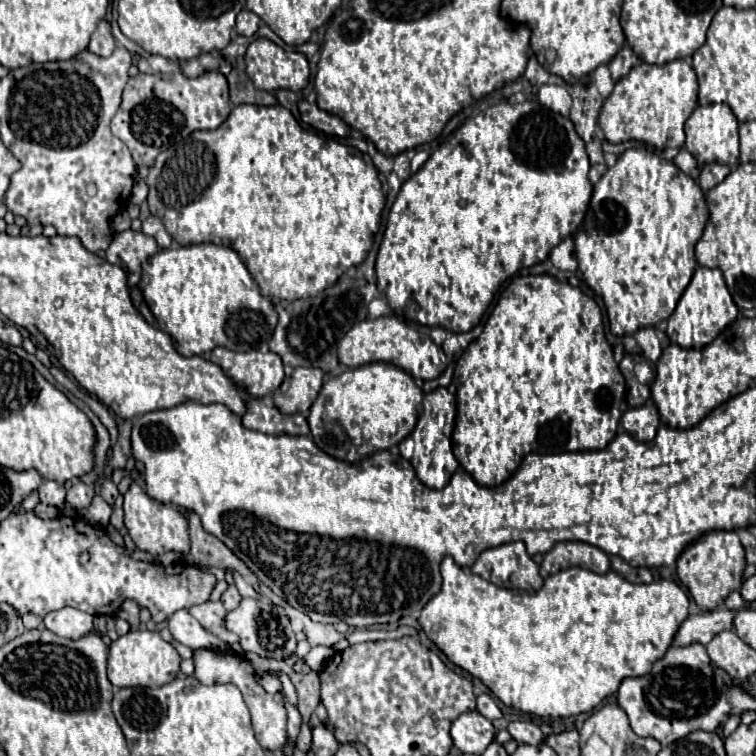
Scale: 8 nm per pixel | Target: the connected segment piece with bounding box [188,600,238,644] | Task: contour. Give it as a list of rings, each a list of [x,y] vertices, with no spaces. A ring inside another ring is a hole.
[[[204,602],[204,604],[198,604],[198,606],[192,606],[188,610],[208,632],[216,634],[220,640],[232,644],[232,642],[238,642],[238,636],[232,634],[228,628],[226,628],[226,610],[222,606],[222,602]]]

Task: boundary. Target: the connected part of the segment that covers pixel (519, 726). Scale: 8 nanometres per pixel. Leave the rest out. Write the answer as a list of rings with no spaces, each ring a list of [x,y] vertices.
[[[520,720],[510,722],[508,732],[518,744],[540,744],[544,740],[540,728],[534,722],[520,722]]]

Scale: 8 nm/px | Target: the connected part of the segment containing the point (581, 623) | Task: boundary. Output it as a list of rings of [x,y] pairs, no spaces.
[[[446,556],[442,560],[440,570],[442,570],[442,588],[440,588],[440,592],[434,598],[430,598],[430,602],[422,608],[420,618],[418,618],[422,630],[446,654],[446,658],[452,664],[456,664],[464,672],[472,674],[474,678],[478,678],[506,706],[512,706],[512,708],[518,708],[522,712],[536,714],[536,716],[558,718],[558,716],[576,716],[576,714],[594,710],[608,694],[614,694],[618,690],[618,686],[620,686],[620,682],[624,678],[648,674],[650,666],[658,658],[662,658],[662,654],[672,644],[672,638],[674,638],[678,626],[688,618],[690,600],[688,600],[686,592],[676,582],[670,582],[670,580],[660,580],[660,582],[652,582],[652,584],[630,584],[620,574],[614,574],[614,570],[610,570],[606,574],[594,574],[594,572],[584,570],[584,568],[568,568],[568,570],[562,570],[562,572],[546,578],[544,586],[540,590],[526,592],[526,590],[516,590],[516,588],[498,588],[492,582],[488,582],[484,578],[478,578],[470,570],[456,566],[450,556]]]

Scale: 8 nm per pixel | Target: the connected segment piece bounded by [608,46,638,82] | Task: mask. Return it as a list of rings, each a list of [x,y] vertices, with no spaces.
[[[624,46],[624,48],[612,58],[612,62],[608,64],[614,82],[618,82],[620,78],[624,78],[624,76],[632,70],[632,66],[634,66],[636,62],[638,62],[638,58],[636,58],[636,54],[632,52],[632,48],[630,48],[630,46]]]

